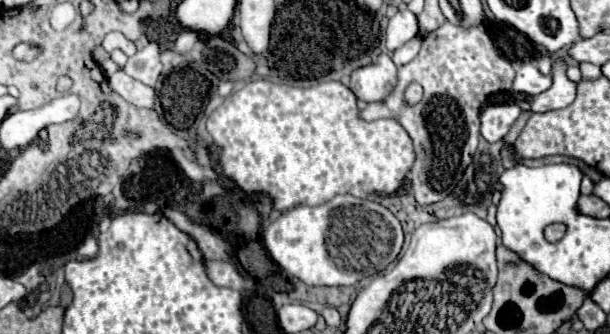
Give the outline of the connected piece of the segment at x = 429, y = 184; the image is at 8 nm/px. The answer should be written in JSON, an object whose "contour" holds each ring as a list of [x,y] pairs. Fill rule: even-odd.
{"contour":[[[446,22],[436,32],[430,32],[422,40],[422,50],[412,62],[398,68],[398,84],[394,92],[386,100],[368,104],[364,110],[360,110],[360,118],[362,120],[378,120],[378,118],[398,118],[400,120],[400,124],[408,130],[414,142],[414,152],[416,152],[416,162],[412,170],[408,172],[414,198],[420,204],[432,204],[432,202],[446,198],[456,188],[456,184],[460,182],[464,174],[464,168],[470,164],[478,148],[482,102],[486,102],[486,98],[494,90],[510,90],[515,74],[513,63],[494,46],[492,38],[482,26],[466,30],[466,28],[456,28],[454,24]],[[410,82],[418,82],[424,88],[424,98],[414,106],[410,106],[404,100],[404,90],[408,88]]]}

